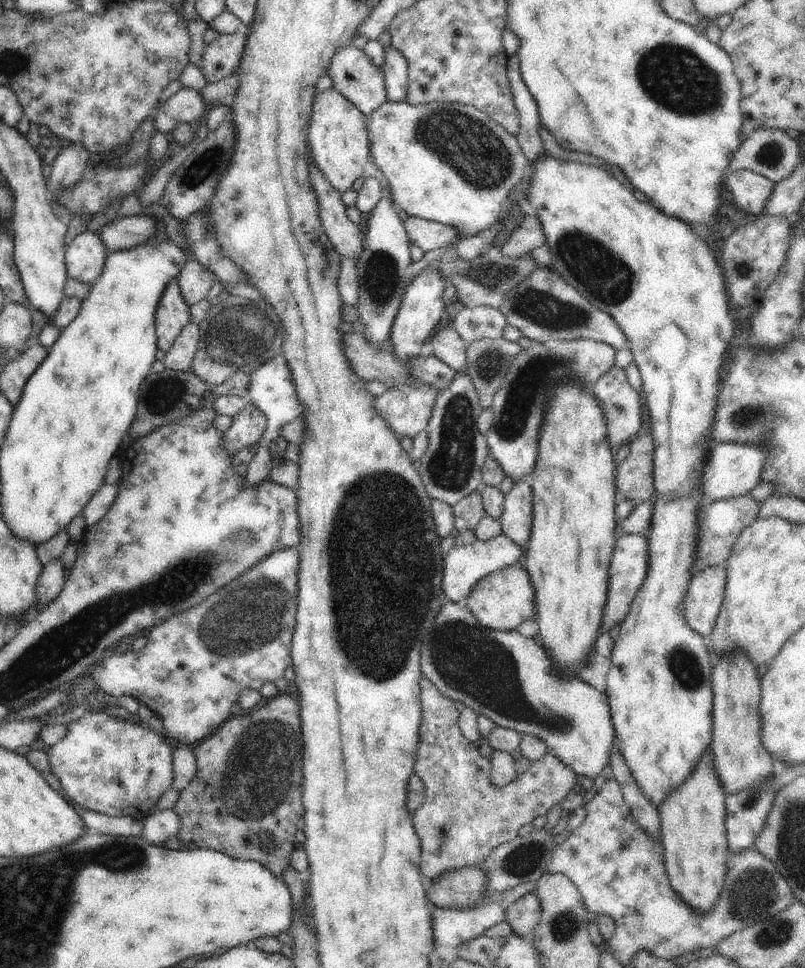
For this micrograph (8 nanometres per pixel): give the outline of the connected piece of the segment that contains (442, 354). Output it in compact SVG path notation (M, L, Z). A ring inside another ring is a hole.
M449 326L446 330L435 333L430 339L427 350L431 349L432 354L437 359L440 359L456 371L460 371L465 368L467 345L452 326Z

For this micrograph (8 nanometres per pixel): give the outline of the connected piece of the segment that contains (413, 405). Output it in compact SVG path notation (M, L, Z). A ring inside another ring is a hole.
M405 385L375 396L375 407L388 425L402 437L413 439L430 422L438 390L435 385Z

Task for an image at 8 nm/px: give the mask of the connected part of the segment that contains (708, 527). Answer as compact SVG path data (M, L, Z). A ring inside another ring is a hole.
M746 493L738 498L701 502L698 516L701 537L697 560L692 570L693 574L708 567L724 565L742 531L759 518L758 506L760 503L751 493Z

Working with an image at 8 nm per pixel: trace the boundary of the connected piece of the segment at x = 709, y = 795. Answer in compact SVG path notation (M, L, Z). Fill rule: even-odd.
M706 752L698 768L688 776L686 784L674 788L658 810L662 820L660 840L670 884L700 915L713 907L727 871L727 795L721 776L716 772L712 752Z

